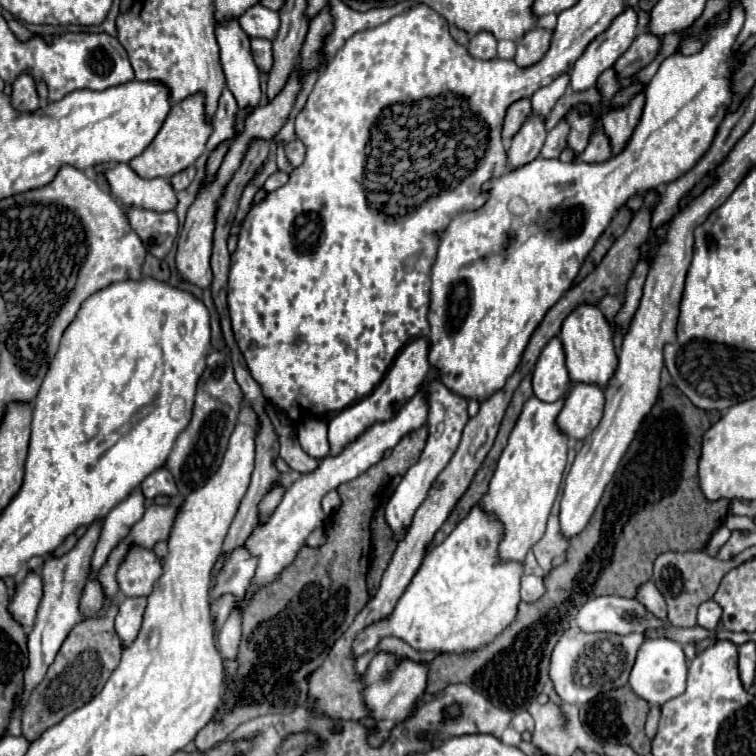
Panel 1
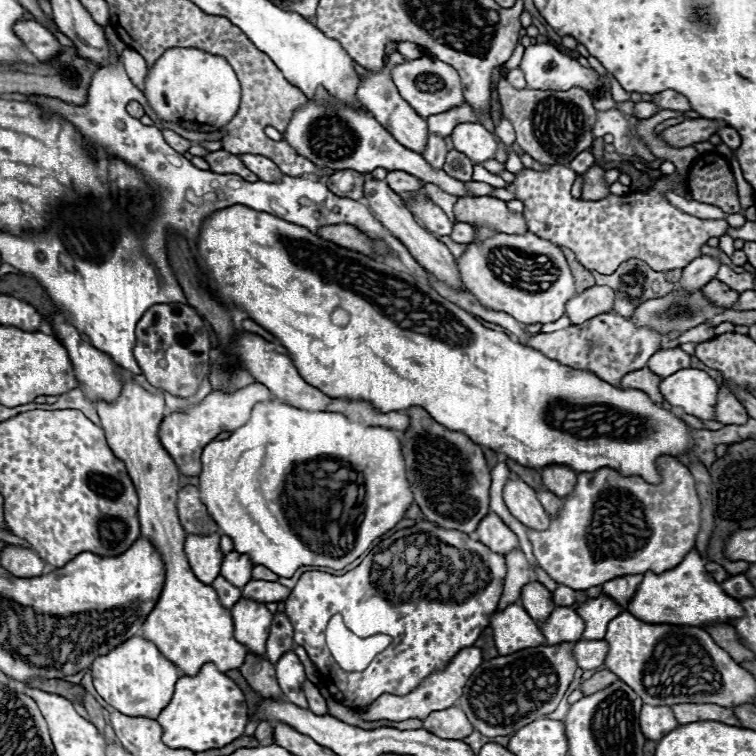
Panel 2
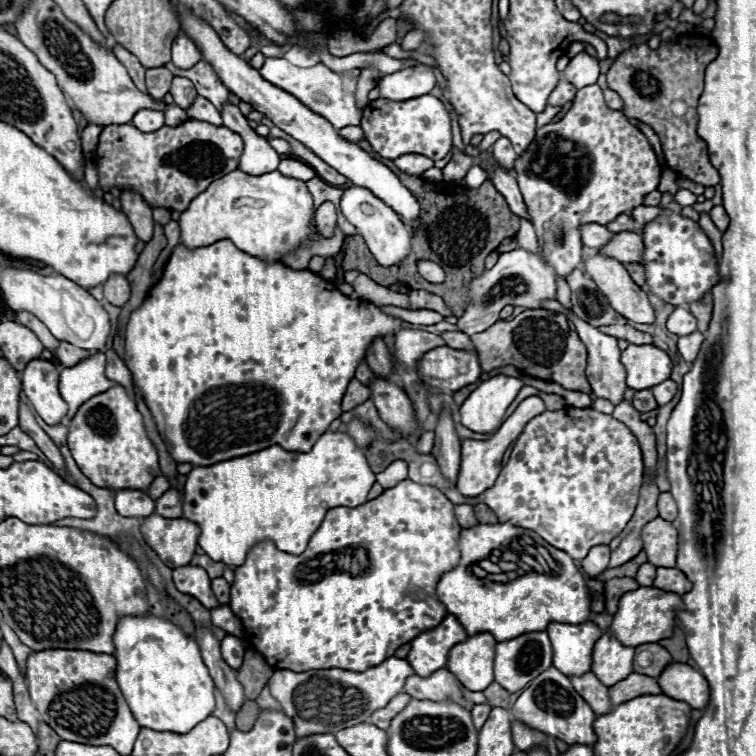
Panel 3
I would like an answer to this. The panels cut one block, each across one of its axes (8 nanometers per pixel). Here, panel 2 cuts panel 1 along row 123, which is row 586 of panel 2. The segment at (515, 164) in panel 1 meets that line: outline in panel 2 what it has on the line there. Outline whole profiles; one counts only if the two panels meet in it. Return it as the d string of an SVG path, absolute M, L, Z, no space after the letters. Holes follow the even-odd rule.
M528 582L522 588L522 606L526 608L526 612L536 620L536 622L546 622L552 614L552 610L556 608L552 602L552 592L546 590L540 582Z

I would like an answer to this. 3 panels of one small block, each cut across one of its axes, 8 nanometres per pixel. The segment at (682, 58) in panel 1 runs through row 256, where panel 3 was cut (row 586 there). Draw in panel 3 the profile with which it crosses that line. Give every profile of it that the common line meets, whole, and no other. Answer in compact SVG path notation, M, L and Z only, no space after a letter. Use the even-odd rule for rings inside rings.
M508 522L476 524L472 528L462 528L458 548L460 562L440 578L436 596L446 606L448 614L456 616L470 636L490 632L496 642L506 642L526 632L544 632L550 622L582 624L584 620L590 620L590 594L576 562L536 532ZM508 546L512 546L514 564L518 566L518 576L514 580L492 582L476 578L470 572L472 564L488 560L494 550L508 550Z

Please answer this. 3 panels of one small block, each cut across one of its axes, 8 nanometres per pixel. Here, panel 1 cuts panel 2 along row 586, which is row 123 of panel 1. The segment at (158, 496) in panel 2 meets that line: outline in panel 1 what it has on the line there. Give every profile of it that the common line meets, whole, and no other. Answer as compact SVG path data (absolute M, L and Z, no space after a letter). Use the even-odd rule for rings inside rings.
M198 92L198 94L188 96L170 108L156 138L150 142L150 146L140 156L130 160L128 164L142 178L158 178L158 176L172 178L174 174L192 166L198 160L198 156L206 148L206 140L210 134L212 134L212 120L206 114L204 94Z

